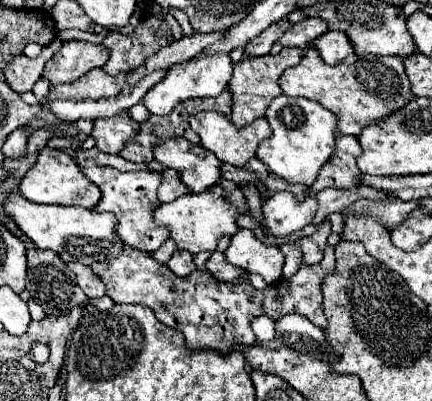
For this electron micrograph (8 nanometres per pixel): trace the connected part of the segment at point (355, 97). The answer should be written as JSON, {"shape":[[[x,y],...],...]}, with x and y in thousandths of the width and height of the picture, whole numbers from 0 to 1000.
{"shape":[[[711,125],[692,165],[664,170],[664,180],[655,180],[646,209],[664,239],[701,239],[766,274],[789,304],[785,329],[803,339],[831,339],[845,314],[896,294],[961,244],[951,234],[933,145],[914,140],[831,145],[826,135],[808,135],[794,155],[762,165],[738,145],[729,125]]]}

